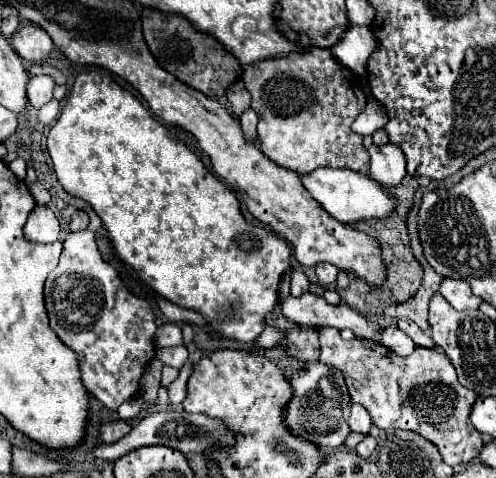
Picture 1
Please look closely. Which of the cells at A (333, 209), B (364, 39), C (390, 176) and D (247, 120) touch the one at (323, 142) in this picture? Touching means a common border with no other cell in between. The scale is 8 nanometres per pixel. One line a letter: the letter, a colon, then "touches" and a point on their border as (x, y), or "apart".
A: touches (334, 167)
B: touches (343, 64)
C: touches (369, 159)
D: touches (257, 120)

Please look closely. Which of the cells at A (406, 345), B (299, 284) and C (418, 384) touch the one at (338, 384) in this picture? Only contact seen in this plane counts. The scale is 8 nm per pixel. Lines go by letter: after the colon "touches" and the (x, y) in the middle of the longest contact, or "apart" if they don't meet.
A: apart
B: apart
C: touches (342, 376)

